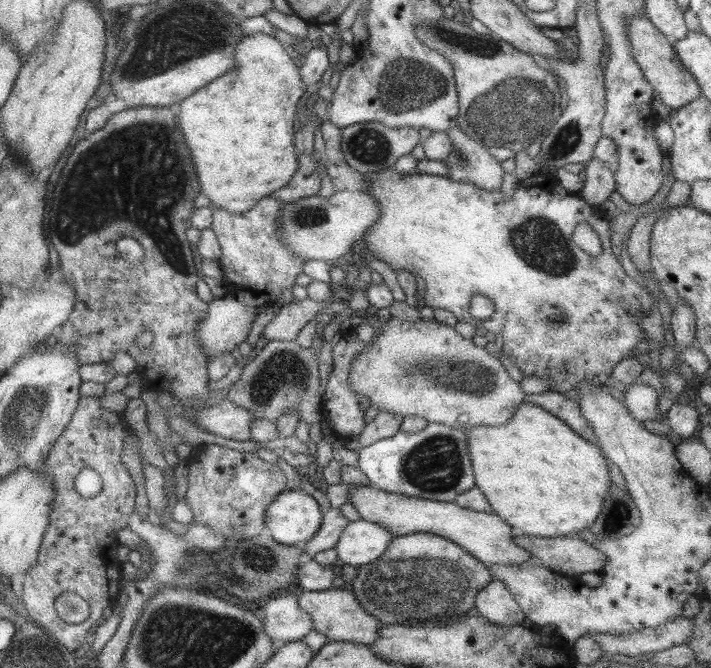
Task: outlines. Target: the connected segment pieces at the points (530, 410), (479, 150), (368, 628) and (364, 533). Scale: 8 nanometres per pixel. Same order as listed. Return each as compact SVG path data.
M521 402L505 424L471 427L466 432L474 485L487 499L491 512L509 525L514 536L570 537L591 527L609 488L607 463L601 451L573 432L565 421L536 404Z
M457 125L446 131L451 151L445 157L447 178L465 181L486 192L499 192L503 169L500 161L491 156L488 146L466 136Z
M331 587L323 591L303 592L298 597L298 606L301 611L311 617L311 623L313 623L311 629L323 634L325 640L329 641L371 645L371 642L377 638L379 626L383 625L373 615L363 610L347 587L337 589Z
M358 519L349 521L339 536L334 550L337 559L355 568L374 562L383 555L394 536L385 528Z

